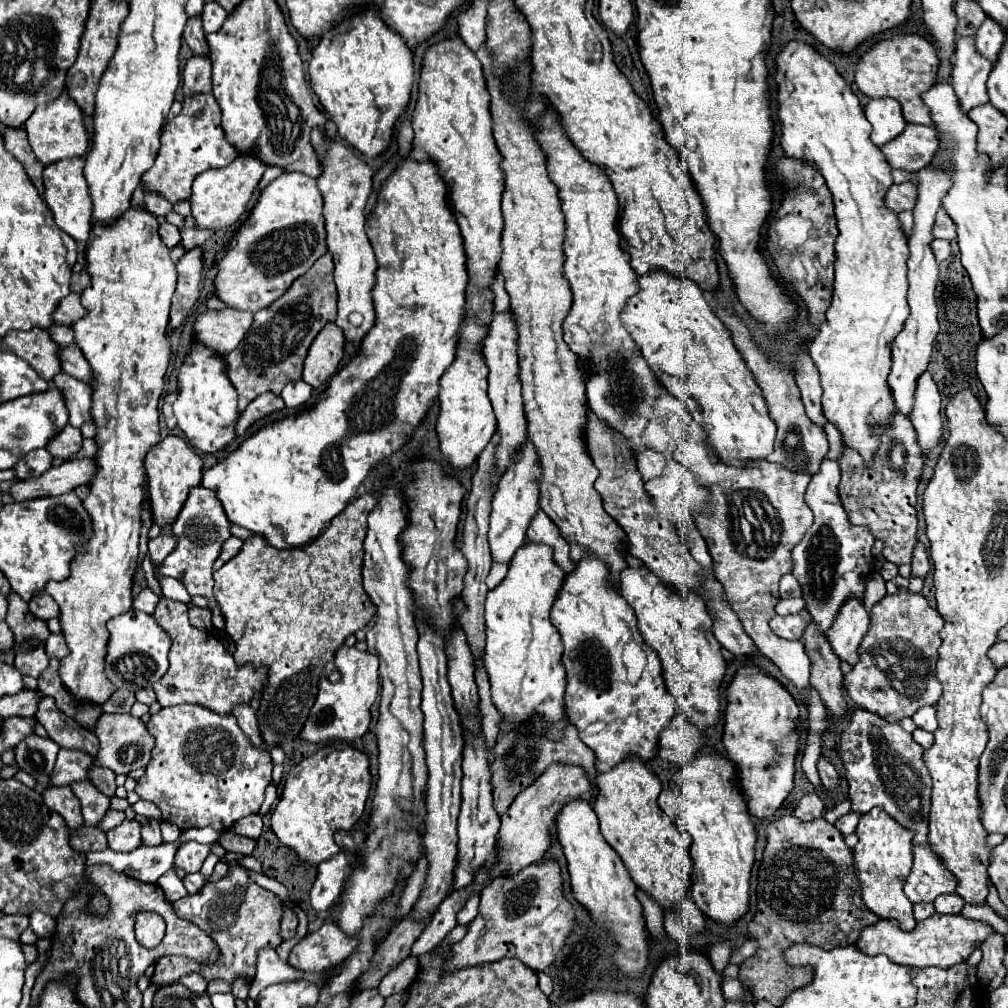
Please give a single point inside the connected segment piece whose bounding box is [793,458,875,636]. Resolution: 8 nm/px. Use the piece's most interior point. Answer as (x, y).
(832, 563)

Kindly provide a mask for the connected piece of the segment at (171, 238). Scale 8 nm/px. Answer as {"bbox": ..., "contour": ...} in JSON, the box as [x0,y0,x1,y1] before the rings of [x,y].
{"bbox":[159,224,181,248],"contour":[[[161,224],[161,226],[159,226],[159,236],[161,236],[161,240],[163,240],[163,244],[165,244],[167,248],[177,246],[179,240],[181,240],[179,228],[173,226],[173,224]]]}

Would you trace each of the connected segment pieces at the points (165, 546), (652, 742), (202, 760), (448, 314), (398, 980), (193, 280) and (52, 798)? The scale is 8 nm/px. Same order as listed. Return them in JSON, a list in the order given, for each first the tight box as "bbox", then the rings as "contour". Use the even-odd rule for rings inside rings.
[{"bbox":[149,532,175,570],"contour":[[[167,532],[159,534],[155,540],[149,540],[149,554],[151,554],[155,570],[157,570],[157,564],[161,564],[161,560],[175,548],[173,540],[175,540],[175,536],[171,536]]]},{"bbox":[551,558,675,772],"contour":[[[585,558],[579,562],[579,566],[573,572],[567,574],[563,588],[553,604],[551,620],[553,620],[555,628],[559,630],[563,646],[565,646],[563,664],[567,670],[567,692],[565,692],[567,716],[569,716],[569,722],[577,728],[579,738],[595,752],[595,756],[597,756],[595,770],[607,772],[631,756],[637,756],[641,762],[653,760],[657,756],[659,734],[667,728],[667,724],[675,716],[675,700],[665,688],[657,652],[643,642],[643,638],[637,630],[637,618],[635,618],[631,606],[627,604],[627,600],[609,584],[609,572],[603,566],[603,560]],[[629,640],[637,642],[647,654],[647,666],[637,684],[627,682],[627,668],[621,658],[625,644]]]},{"bbox":[135,704,273,832],"contour":[[[181,704],[161,708],[157,714],[151,714],[147,722],[149,732],[155,738],[153,758],[145,768],[145,774],[137,780],[135,792],[141,800],[153,802],[161,810],[161,818],[169,824],[179,826],[183,832],[189,828],[211,826],[217,832],[229,830],[239,818],[257,814],[263,800],[265,788],[271,782],[273,762],[269,752],[255,748],[243,730],[237,726],[235,716],[219,716],[209,708],[199,708],[199,704]]]},{"bbox":[201,158,467,548],"contour":[[[405,158],[397,170],[385,180],[379,198],[377,198],[377,206],[367,222],[367,236],[371,240],[371,246],[375,250],[377,256],[377,284],[373,290],[373,302],[375,302],[375,314],[377,314],[377,322],[375,326],[369,330],[369,334],[363,338],[363,348],[359,352],[359,356],[355,356],[343,370],[339,370],[327,390],[323,392],[321,400],[307,412],[295,414],[295,416],[287,416],[279,422],[267,424],[265,428],[261,428],[257,434],[253,434],[251,438],[247,438],[231,456],[227,456],[223,462],[215,464],[213,468],[203,472],[203,480],[201,486],[213,490],[217,494],[217,498],[221,500],[225,514],[229,518],[231,524],[237,524],[241,528],[247,528],[253,534],[261,534],[265,536],[265,540],[269,544],[273,544],[273,548],[299,548],[309,544],[311,540],[315,540],[319,534],[325,532],[327,526],[321,524],[329,524],[331,518],[335,518],[337,514],[341,514],[345,510],[345,506],[351,502],[351,498],[355,496],[359,484],[367,478],[367,474],[371,472],[371,468],[379,462],[383,462],[387,456],[391,456],[393,452],[401,450],[405,446],[405,442],[411,438],[413,430],[419,426],[419,422],[423,420],[423,416],[427,414],[427,410],[431,408],[433,400],[437,398],[439,392],[439,378],[443,376],[445,368],[449,368],[449,364],[455,360],[455,348],[457,348],[457,338],[459,338],[459,326],[463,320],[463,306],[465,306],[465,286],[467,286],[467,268],[465,268],[465,250],[463,250],[463,240],[461,240],[461,232],[459,226],[453,218],[453,212],[447,204],[447,186],[441,180],[441,174],[437,170],[437,166],[433,162],[411,162],[409,158]]]},{"bbox":[379,958,419,996],"contour":[[[405,958],[397,968],[393,968],[383,980],[381,980],[381,984],[379,984],[379,994],[381,996],[391,996],[391,994],[395,994],[395,992],[405,992],[407,990],[407,986],[415,980],[415,976],[417,976],[417,972],[419,972],[419,962],[417,962],[417,958]]]},{"bbox":[171,248,201,328],"contour":[[[193,248],[191,252],[185,252],[183,258],[177,264],[177,290],[173,294],[173,304],[171,304],[171,326],[177,328],[185,316],[191,312],[193,304],[199,298],[199,282],[201,282],[201,250]]]},{"bbox":[43,786,83,828],"contour":[[[51,786],[51,788],[43,790],[43,800],[51,810],[55,810],[63,816],[63,820],[69,828],[79,828],[83,824],[81,804],[69,786],[57,786],[57,788]]]}]

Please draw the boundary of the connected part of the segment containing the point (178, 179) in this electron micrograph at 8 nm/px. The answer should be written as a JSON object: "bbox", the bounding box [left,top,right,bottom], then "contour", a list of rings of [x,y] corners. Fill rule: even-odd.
{"bbox":[143,94,235,204],"contour":[[[197,94],[185,98],[181,114],[163,126],[159,154],[153,168],[143,174],[143,186],[147,190],[159,192],[171,204],[177,204],[191,196],[191,184],[201,172],[223,168],[231,164],[235,156],[235,148],[225,140],[221,128],[221,112],[219,106],[215,106],[213,94]]]}

